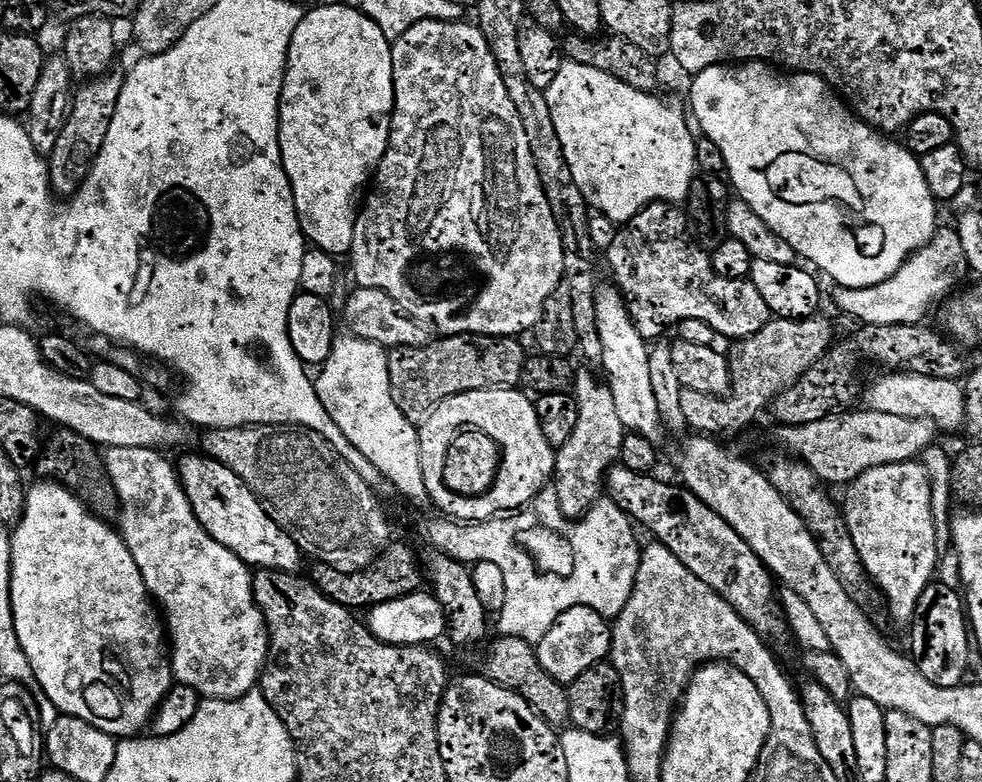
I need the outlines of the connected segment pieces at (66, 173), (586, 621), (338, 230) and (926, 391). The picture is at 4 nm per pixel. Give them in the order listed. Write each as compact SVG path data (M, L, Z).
M105 74L93 79L89 88L77 87L72 102L72 113L66 117L60 140L57 142L56 150L50 160L50 179L52 187L57 193L75 193L77 187L84 183L86 168L83 168L76 160L95 161L100 155L106 134L110 130L110 122L114 118L116 103L120 97L121 77Z
M590 605L574 606L562 614L538 644L540 665L561 684L570 686L595 664L607 661L612 650L613 625L609 617Z
M324 4L321 8L314 9L313 12L305 11L304 19L301 20L290 46L288 73L284 79L284 99L280 106L280 149L284 152L284 169L288 171L288 177L292 180L292 186L296 190L296 199L302 205L302 212L307 223L308 220L312 223L311 239L312 236L316 239L317 249L329 254L344 252L348 247L351 249L357 243L358 225L362 220L362 197L370 181L375 177L376 169L384 161L384 155L388 152L388 143L392 141L392 118L396 114L394 44L391 39L388 41L388 36L384 33L385 25L381 24L376 20L371 20L366 13L351 8L348 4Z
M896 370L893 372L886 372L886 375L876 379L873 383L872 381L867 385L866 388L866 400L868 396L868 402L866 402L866 408L874 412L886 412L886 414L896 414L896 416L911 416L911 417L924 417L926 419L932 419L936 423L937 429L944 430L944 428L960 428L965 427L966 424L966 388L963 383L960 384L955 378L945 378L943 375L937 374L910 374L914 372L909 372L906 370Z

